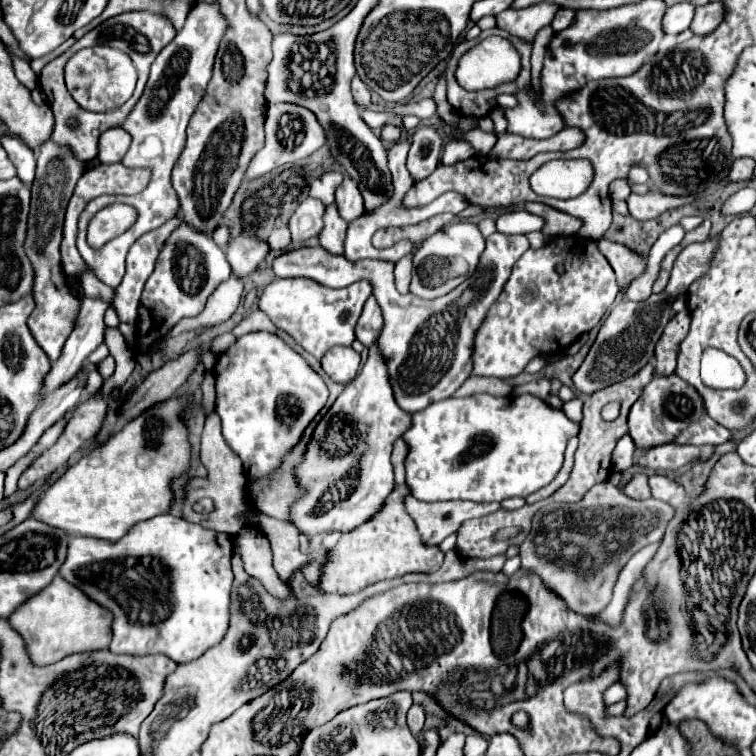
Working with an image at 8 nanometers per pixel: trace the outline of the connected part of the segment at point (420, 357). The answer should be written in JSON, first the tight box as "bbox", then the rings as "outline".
{"bbox":[273,234,529,414],"outline":[[[491,234],[481,262],[471,278],[457,286],[447,296],[435,300],[415,298],[413,294],[399,294],[393,284],[393,264],[383,260],[359,260],[349,262],[345,256],[327,254],[321,246],[299,248],[281,254],[273,262],[273,272],[279,278],[309,278],[329,288],[345,288],[357,280],[369,280],[373,294],[383,310],[385,326],[381,332],[381,344],[387,362],[391,384],[395,390],[397,404],[413,414],[427,408],[433,402],[451,398],[461,384],[473,372],[473,348],[475,334],[483,324],[487,310],[497,302],[507,278],[511,276],[513,264],[529,248],[525,236]]]}

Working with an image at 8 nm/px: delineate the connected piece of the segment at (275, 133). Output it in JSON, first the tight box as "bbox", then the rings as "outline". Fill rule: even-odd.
{"bbox":[245,104,325,180],"outline":[[[271,104],[265,114],[265,146],[249,162],[245,180],[255,180],[279,166],[299,162],[311,156],[323,144],[325,144],[323,130],[319,130],[319,122],[315,122],[315,116],[309,110],[303,110],[295,104]]]}

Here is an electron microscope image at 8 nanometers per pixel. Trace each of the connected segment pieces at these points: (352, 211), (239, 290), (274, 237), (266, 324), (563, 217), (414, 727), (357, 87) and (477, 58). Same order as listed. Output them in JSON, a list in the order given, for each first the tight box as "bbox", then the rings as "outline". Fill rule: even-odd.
[{"bbox":[335,176,363,224],"outline":[[[345,176],[343,186],[339,186],[339,190],[337,190],[335,204],[337,204],[339,216],[347,224],[351,224],[353,220],[357,220],[363,214],[363,198],[361,198],[355,182],[351,182],[347,176]]]},{"bbox":[167,276,243,338],"outline":[[[231,276],[227,282],[223,282],[211,296],[209,302],[205,306],[205,310],[195,316],[195,318],[183,318],[171,332],[167,338],[179,336],[183,332],[189,330],[197,330],[197,328],[205,328],[205,326],[215,326],[221,324],[225,320],[231,318],[231,314],[237,310],[239,302],[241,302],[241,294],[243,294],[243,280]]]},{"bbox":[269,228,291,250],"outline":[[[285,228],[275,230],[275,232],[269,236],[269,246],[271,246],[271,250],[285,250],[289,244],[291,244],[291,238],[289,238],[289,232],[287,232]]]},{"bbox":[233,310,287,342],"outline":[[[255,310],[255,312],[251,312],[247,318],[243,318],[243,320],[233,328],[233,334],[235,334],[235,336],[243,336],[243,334],[249,334],[249,332],[259,332],[259,330],[277,334],[279,338],[283,338],[283,340],[287,342],[287,332],[279,330],[279,328],[267,318],[267,314],[263,314],[261,310]]]},{"bbox":[525,202,583,234],"outline":[[[527,202],[525,210],[547,218],[547,226],[543,228],[543,234],[577,234],[579,228],[583,226],[583,220],[579,220],[579,218],[575,218],[571,214],[565,214],[561,210],[553,210],[547,204]]]},{"bbox":[407,704,425,736],"outline":[[[415,704],[409,708],[409,714],[407,714],[407,724],[413,732],[413,736],[417,736],[421,730],[423,730],[423,722],[425,722],[425,710],[421,704]]]},{"bbox":[351,78,371,108],"outline":[[[355,78],[355,80],[351,82],[351,90],[353,90],[353,98],[355,98],[355,102],[357,102],[359,106],[367,108],[367,106],[371,104],[371,92],[367,90],[367,86],[363,84],[361,78]]]},{"bbox":[457,36,521,90],"outline":[[[489,36],[459,60],[457,82],[465,90],[483,90],[511,82],[521,70],[517,50],[499,36]]]}]

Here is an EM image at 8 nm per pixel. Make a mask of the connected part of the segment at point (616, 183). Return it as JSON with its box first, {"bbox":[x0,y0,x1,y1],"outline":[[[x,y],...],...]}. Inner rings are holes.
{"bbox":[609,180,631,200],"outline":[[[613,180],[609,184],[609,195],[613,200],[624,200],[631,194],[631,188],[627,184],[627,180]]]}

